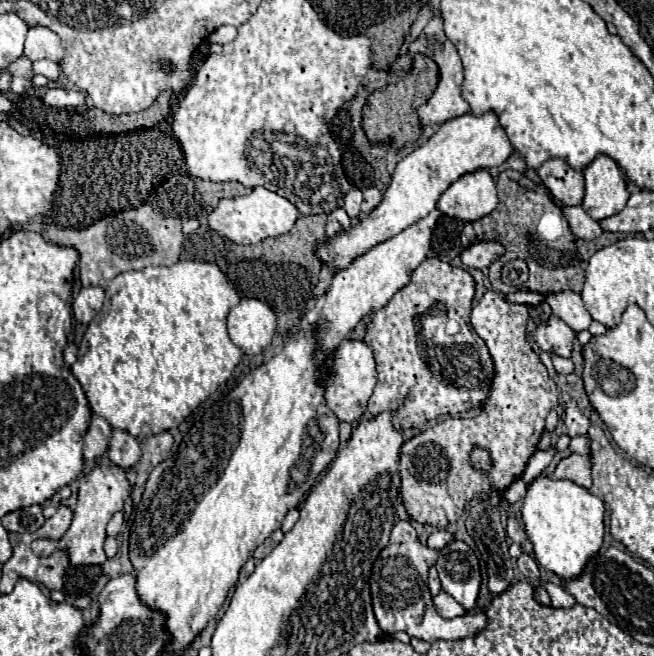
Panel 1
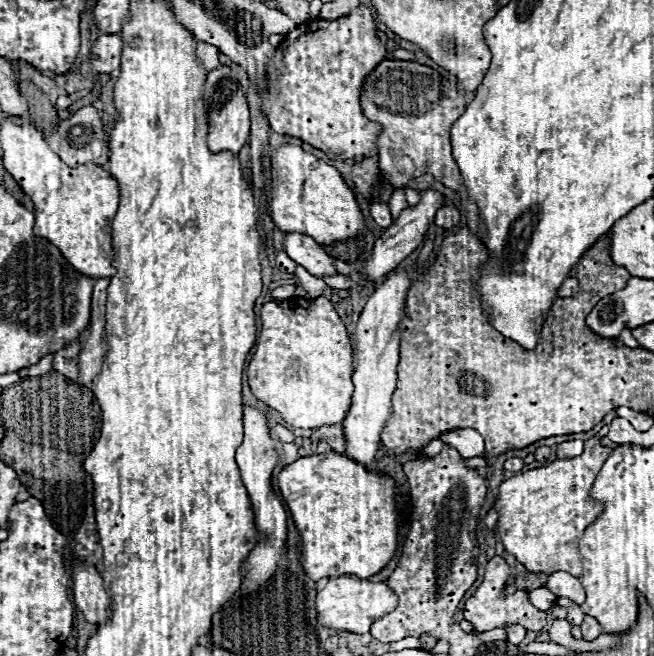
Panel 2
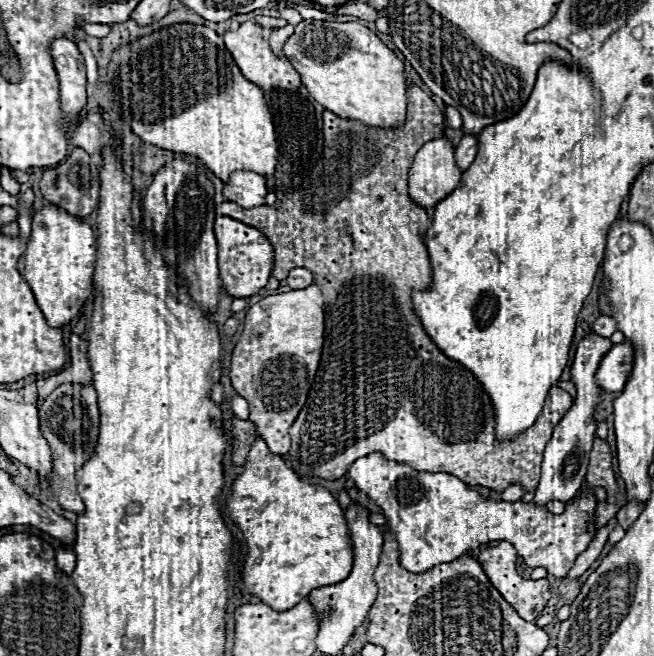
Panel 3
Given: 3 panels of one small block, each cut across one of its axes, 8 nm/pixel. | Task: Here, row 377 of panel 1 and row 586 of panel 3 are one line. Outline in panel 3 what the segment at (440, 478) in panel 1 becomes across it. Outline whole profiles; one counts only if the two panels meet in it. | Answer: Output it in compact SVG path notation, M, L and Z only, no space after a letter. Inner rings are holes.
M500 541L498 546L486 548L478 554L478 562L482 564L482 568L484 568L486 576L490 578L490 582L494 584L494 588L516 608L516 612L524 620L532 622L540 616L540 612L546 608L546 604L550 600L550 584L548 584L546 578L542 578L542 580L524 580L516 570L516 558L518 558L516 550L512 548L512 544L508 544L506 541Z

